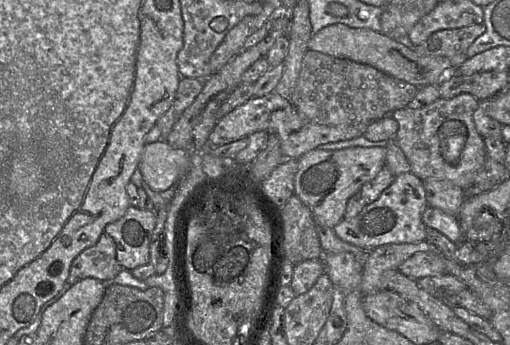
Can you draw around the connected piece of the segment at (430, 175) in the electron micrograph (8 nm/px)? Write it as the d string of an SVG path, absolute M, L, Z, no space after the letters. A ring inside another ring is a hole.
M462 93L452 99L439 98L419 109L405 107L391 114L399 125L392 140L404 152L414 175L421 180L449 181L464 190L473 186L487 158L484 138L477 132L473 118L479 103L473 95Z

